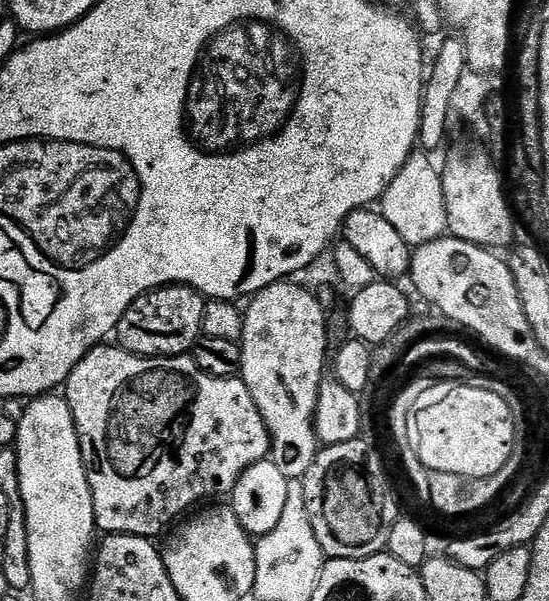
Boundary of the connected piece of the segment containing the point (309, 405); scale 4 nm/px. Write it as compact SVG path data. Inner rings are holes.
M280 282L277 284L270 284L265 290L256 292L253 296L253 306L250 307L249 312L243 314L243 338L241 347L243 353L241 354L241 366L243 371L241 378L245 382L245 386L249 390L249 394L253 394L253 402L257 402L257 410L261 410L261 418L265 422L265 426L271 435L271 450L270 455L273 457L275 464L281 466L281 470L289 478L301 478L309 470L309 466L315 460L317 451L317 441L315 437L315 407L317 406L317 394L319 393L319 384L325 375L323 363L328 363L329 352L327 356L327 316L328 313L323 309L316 293L310 288L302 288L299 284L291 284L295 282Z

